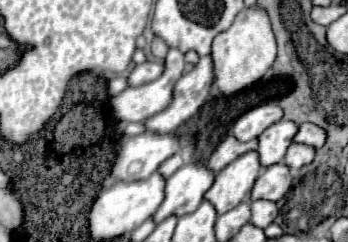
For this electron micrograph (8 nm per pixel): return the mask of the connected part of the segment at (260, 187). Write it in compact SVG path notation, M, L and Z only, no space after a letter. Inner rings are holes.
M286 164L278 166L268 166L262 170L262 174L256 178L252 190L250 190L250 200L270 200L276 202L280 200L288 190L292 188L292 178L290 170Z

